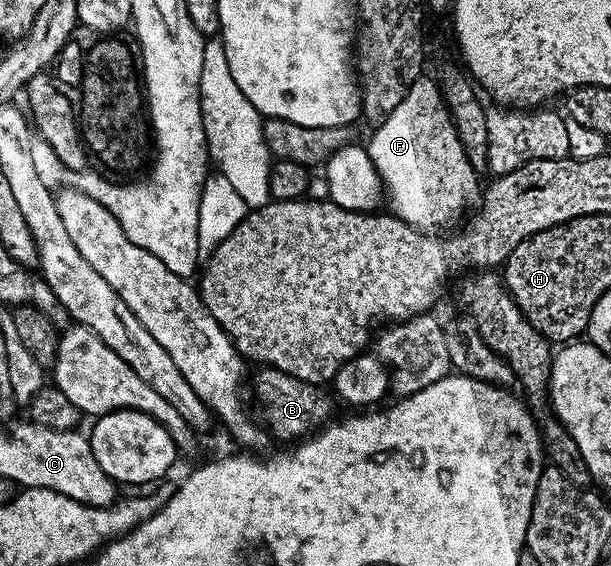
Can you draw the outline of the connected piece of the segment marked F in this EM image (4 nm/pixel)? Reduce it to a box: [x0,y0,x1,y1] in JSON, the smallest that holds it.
[366,75,477,231]

